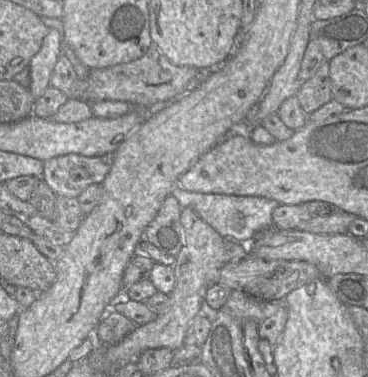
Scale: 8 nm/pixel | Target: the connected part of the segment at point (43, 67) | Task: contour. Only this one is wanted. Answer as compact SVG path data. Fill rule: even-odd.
M49 28L40 50L28 64L31 77L29 91L34 99L38 99L50 85L50 77L60 53L61 34L57 29Z

